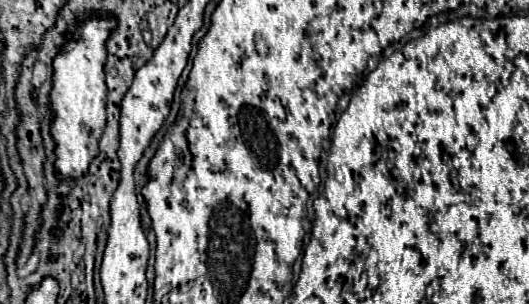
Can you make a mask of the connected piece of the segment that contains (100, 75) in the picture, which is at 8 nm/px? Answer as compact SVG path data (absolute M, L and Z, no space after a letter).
M89 19L79 25L75 39L63 47L63 53L55 57L53 67L53 89L51 89L51 107L55 111L55 121L51 135L57 143L57 175L59 177L79 177L87 171L91 159L99 153L97 141L105 125L105 41L113 29L109 19Z

